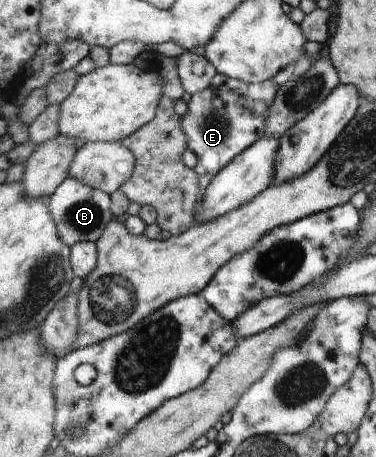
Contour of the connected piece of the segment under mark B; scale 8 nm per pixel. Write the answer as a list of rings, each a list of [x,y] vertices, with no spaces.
[[[66,177],[66,180],[54,190],[49,207],[55,217],[60,236],[70,246],[82,241],[96,242],[102,236],[106,225],[114,218],[110,195],[88,186],[76,177]]]

